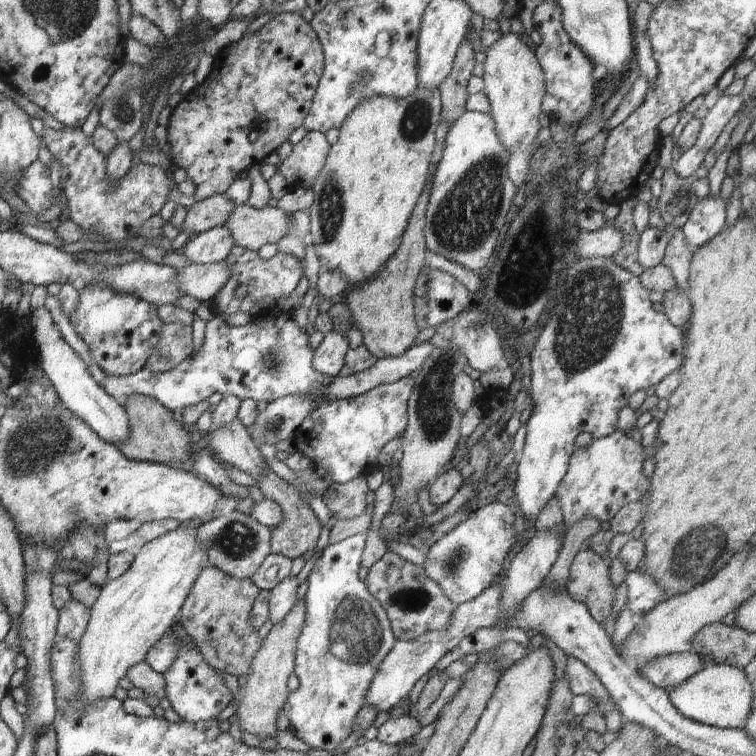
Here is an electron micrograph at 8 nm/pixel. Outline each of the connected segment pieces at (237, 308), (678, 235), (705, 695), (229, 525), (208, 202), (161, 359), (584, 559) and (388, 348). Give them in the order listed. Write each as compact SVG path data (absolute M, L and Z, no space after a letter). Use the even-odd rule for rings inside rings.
M236 245L225 261L231 264L231 277L212 302L216 316L220 316L221 312L224 312L226 316L239 312L249 313L252 306L258 302L262 306L261 313L265 309L278 307L289 294L294 292L303 276L301 262L295 256L282 253L276 253L271 259L265 261L260 259L257 252ZM240 285L245 285L248 288L247 295L244 298L234 293ZM215 300L216 304L214 303Z
M681 228L675 229L665 248L663 262L677 280L677 286L687 292L689 286L689 264L692 258L690 245Z
M706 664L698 674L668 694L672 704L684 716L721 729L744 729L753 711L752 685L743 669L735 666Z
M234 511L203 523L198 527L197 539L207 544L208 564L235 579L251 579L271 552L270 529L250 515Z
M214 195L203 201L196 201L182 224L180 232L190 232L190 236L202 234L214 227L221 227L232 214L235 205L226 195Z
M163 324L160 340L146 361L145 369L153 373L172 370L193 352L192 326Z
M585 550L571 562L565 588L574 600L587 606L596 622L612 614L616 589L609 575L609 565L592 550Z
M427 180L416 206L404 229L400 246L394 254L387 258L382 270L370 278L347 289L344 303L349 310L354 328L362 332L363 345L377 358L399 357L415 342L420 332L415 321L413 305L413 288L418 273L426 265L429 255L427 250L424 227L425 210L429 201L429 192L433 181Z

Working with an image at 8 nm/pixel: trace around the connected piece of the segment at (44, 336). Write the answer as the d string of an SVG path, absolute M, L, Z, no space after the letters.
M46 307L30 310L29 328L41 356L40 366L52 381L60 402L77 414L92 432L113 445L125 443L129 437L129 420L120 401L110 396L88 372L88 366L68 345Z

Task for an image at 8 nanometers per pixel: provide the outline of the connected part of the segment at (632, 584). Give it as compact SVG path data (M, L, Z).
M640 569L630 571L626 575L625 582L629 585L626 607L633 612L635 618L668 598L667 592L655 583L652 576L641 572Z

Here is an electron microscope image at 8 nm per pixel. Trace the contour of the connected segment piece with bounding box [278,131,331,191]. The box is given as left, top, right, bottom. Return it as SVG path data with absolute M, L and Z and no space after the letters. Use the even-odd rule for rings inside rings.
M308 131L293 146L291 154L278 165L278 171L286 179L290 190L311 188L325 165L330 147L325 134L318 131Z

